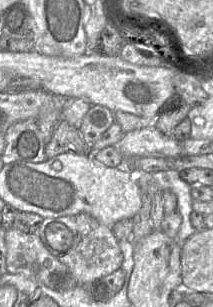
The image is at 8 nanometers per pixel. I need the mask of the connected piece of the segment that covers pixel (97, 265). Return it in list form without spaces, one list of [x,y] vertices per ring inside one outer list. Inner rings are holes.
[[[87,213],[45,218],[36,231],[46,249],[66,265],[80,286],[121,269],[123,255],[112,229]]]

